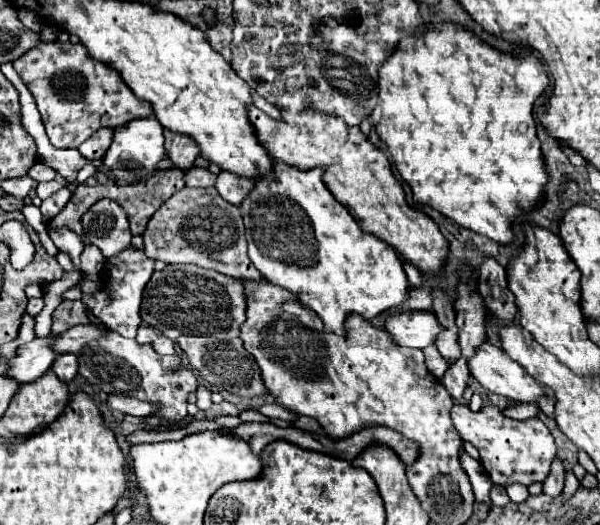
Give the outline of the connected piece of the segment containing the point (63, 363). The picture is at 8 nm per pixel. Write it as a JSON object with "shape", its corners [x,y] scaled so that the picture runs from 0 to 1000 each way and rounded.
{"shape":[[[102,674],[88,690],[85,701],[102,728],[118,728],[128,716],[128,678],[125,674]]]}

